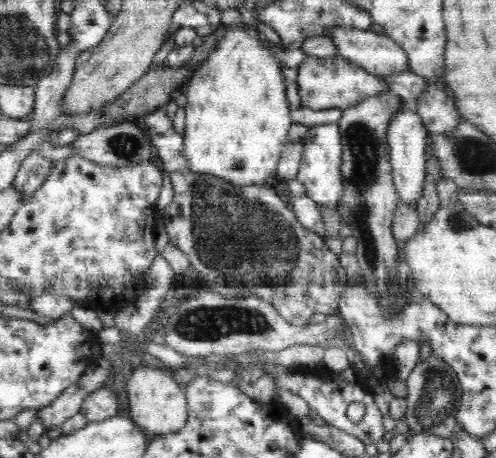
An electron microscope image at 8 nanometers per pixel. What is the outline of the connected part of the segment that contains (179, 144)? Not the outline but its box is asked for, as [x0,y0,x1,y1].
[138,108,346,327]

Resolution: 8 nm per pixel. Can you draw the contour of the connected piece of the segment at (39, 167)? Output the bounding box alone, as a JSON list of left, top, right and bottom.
[13,153,54,200]

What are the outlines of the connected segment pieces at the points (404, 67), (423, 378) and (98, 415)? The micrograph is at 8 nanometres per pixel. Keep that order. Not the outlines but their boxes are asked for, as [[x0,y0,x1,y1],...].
[[325,26,409,78],[403,352,462,437],[79,386,119,423]]

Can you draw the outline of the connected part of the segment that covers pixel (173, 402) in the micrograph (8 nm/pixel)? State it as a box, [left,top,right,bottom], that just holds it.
[126,365,188,440]

